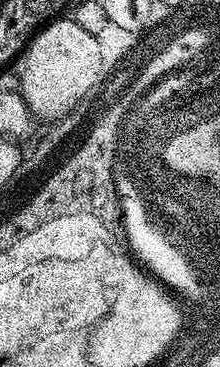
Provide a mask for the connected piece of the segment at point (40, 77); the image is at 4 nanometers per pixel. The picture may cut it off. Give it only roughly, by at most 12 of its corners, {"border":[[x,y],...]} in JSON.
{"border":[[47,22],[20,55],[17,86],[42,121],[104,68],[99,36]]}

